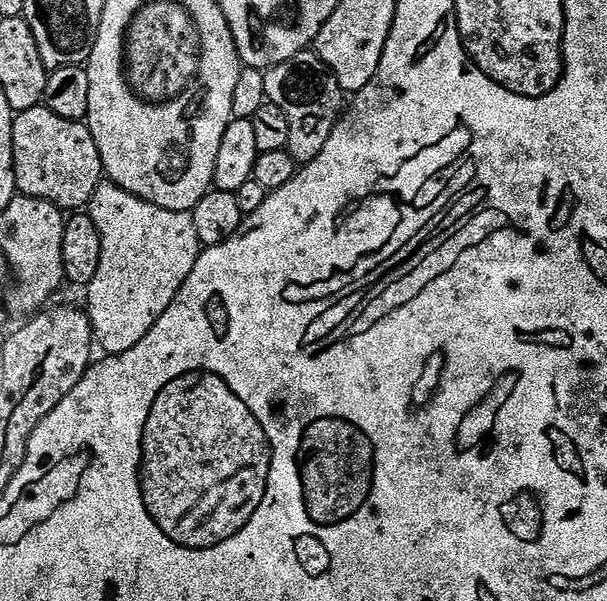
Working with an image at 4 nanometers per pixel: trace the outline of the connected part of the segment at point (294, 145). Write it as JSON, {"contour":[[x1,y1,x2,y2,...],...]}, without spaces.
{"contour":[[302,52,278,66,270,66,265,71,265,96,268,99,265,106,249,119,259,154,287,147,289,155,299,164,315,160,323,152,323,144,327,144,343,113,341,101,347,98,339,80,313,52]]}

